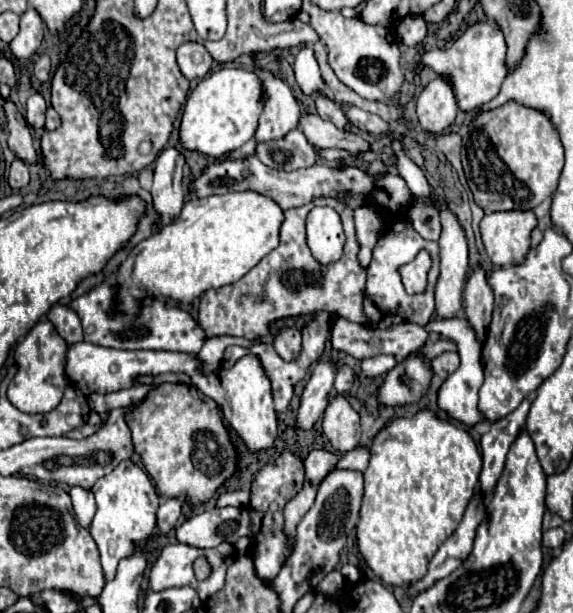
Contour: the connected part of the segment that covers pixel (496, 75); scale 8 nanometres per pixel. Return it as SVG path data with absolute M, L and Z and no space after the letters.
M486 21L468 27L450 49L434 49L424 53L422 61L452 85L460 111L476 111L486 101L496 97L504 77L508 75L508 69L504 67L504 55L506 43L500 27Z

